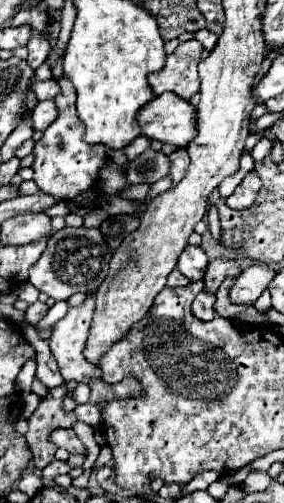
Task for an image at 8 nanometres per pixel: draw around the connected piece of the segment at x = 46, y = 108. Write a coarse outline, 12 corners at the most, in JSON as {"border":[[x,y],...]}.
{"border":[[53,101],[33,109],[33,129],[45,131],[57,119]]}

